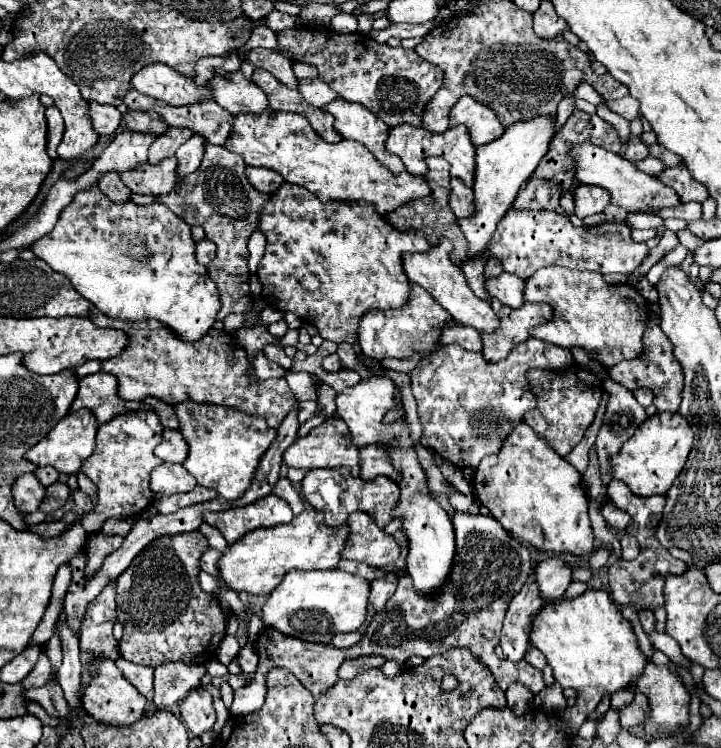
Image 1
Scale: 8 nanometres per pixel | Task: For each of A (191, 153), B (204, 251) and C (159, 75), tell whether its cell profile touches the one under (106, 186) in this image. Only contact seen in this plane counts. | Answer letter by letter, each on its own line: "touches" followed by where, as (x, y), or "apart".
A: apart
B: apart
C: apart

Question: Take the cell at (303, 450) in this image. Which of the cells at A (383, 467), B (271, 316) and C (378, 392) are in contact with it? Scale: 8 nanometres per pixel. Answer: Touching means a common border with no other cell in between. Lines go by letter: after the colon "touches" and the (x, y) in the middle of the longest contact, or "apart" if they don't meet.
A: touches (358, 463)
B: apart
C: touches (345, 423)

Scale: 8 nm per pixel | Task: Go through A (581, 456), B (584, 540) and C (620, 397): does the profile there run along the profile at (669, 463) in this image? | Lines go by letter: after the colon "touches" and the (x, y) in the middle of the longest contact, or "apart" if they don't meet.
A: apart
B: apart
C: touches (622, 445)

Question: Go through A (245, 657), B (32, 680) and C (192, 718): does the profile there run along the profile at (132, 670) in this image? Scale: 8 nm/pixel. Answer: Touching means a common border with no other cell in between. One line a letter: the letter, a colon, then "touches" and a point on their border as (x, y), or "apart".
A: apart
B: apart
C: apart

